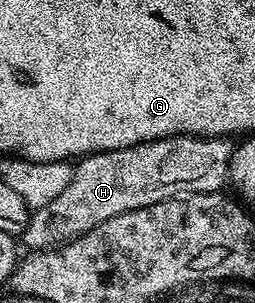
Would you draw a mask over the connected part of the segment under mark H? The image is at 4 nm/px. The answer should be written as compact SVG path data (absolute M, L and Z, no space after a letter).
M175 134L169 138L134 144L130 148L87 155L71 167L66 188L62 188L62 192L58 192L58 196L54 196L50 204L37 206L31 211L22 242L32 252L52 250L90 232L90 228L98 228L98 224L102 224L102 220L110 220L110 216L122 216L122 212L134 212L162 200L183 198L189 194L214 194L223 191L229 181L228 169L232 163L234 146L230 143L228 138L195 138L193 134Z

